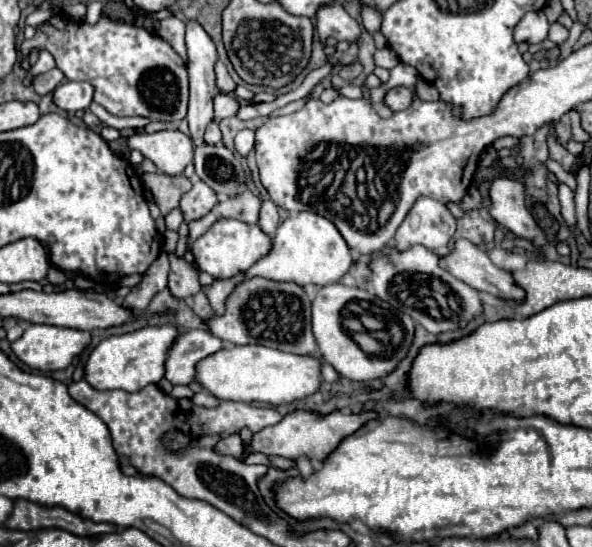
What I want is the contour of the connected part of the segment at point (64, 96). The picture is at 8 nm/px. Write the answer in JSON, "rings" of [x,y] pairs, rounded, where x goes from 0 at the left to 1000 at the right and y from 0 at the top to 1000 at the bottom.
{"rings":[[[106,148],[90,166],[90,188],[106,203],[133,203],[147,199],[157,185],[157,159],[150,152],[130,148]]]}

